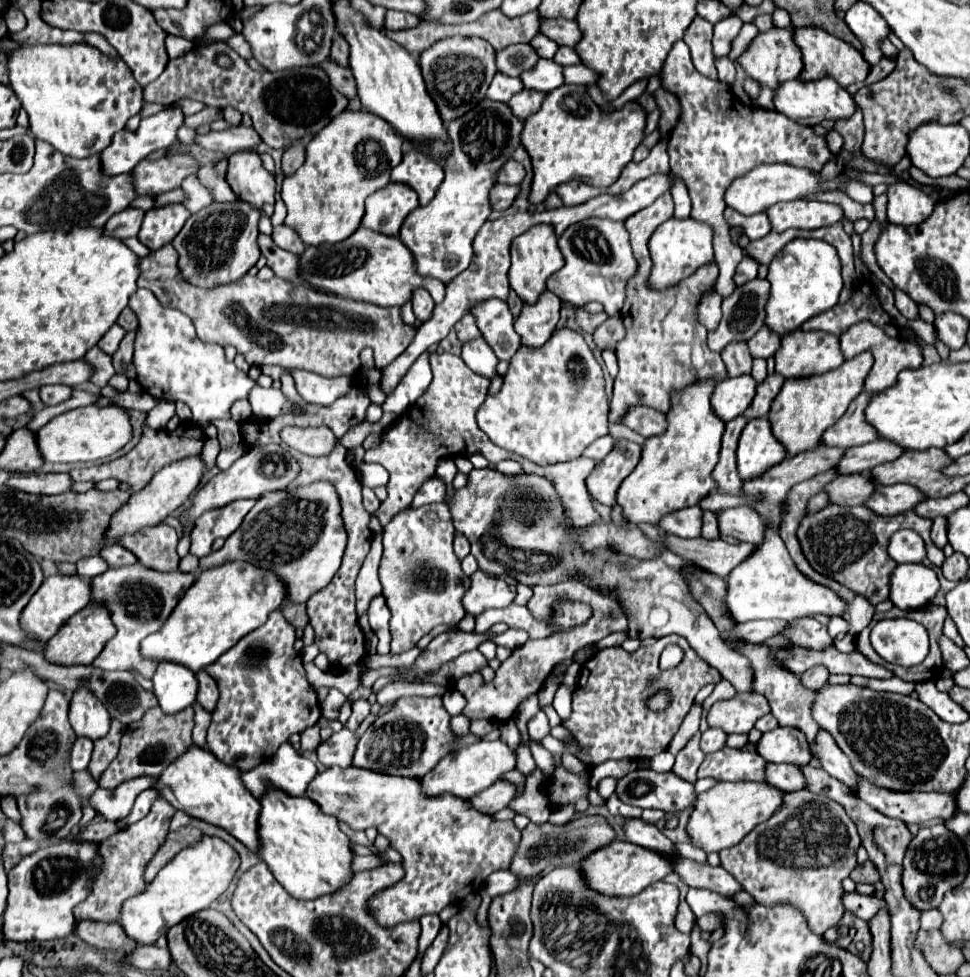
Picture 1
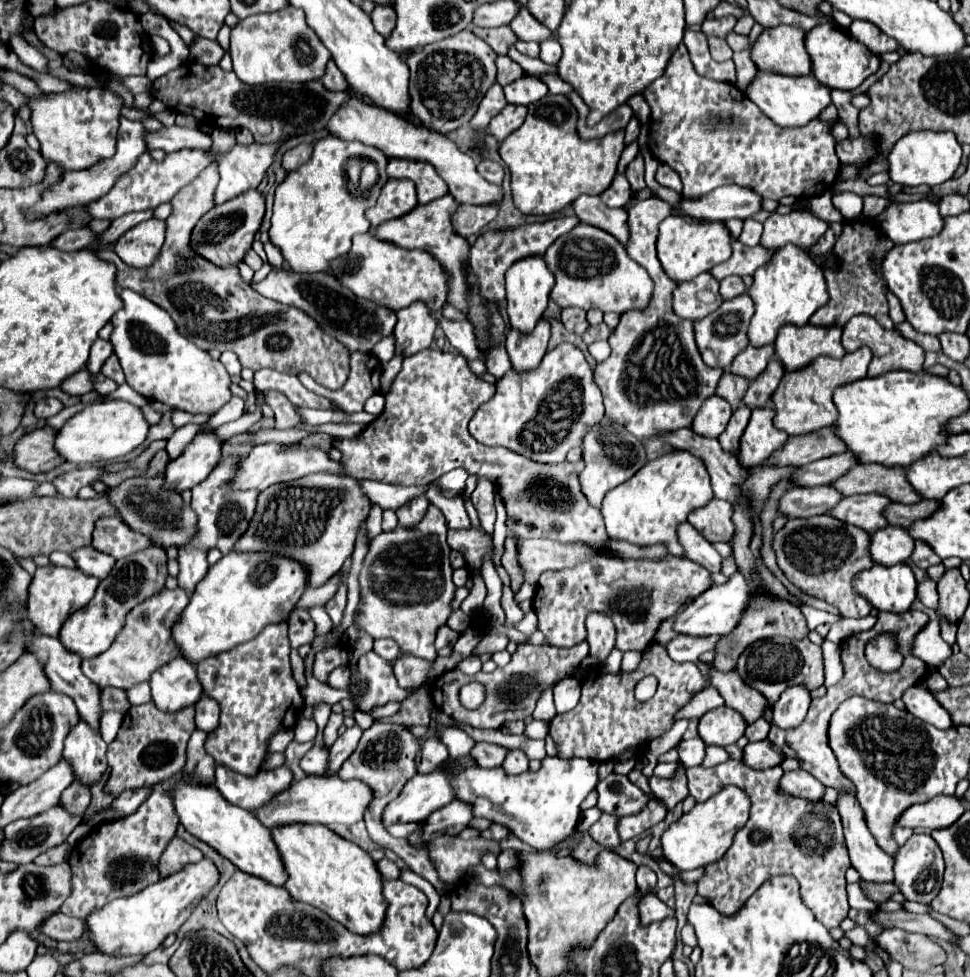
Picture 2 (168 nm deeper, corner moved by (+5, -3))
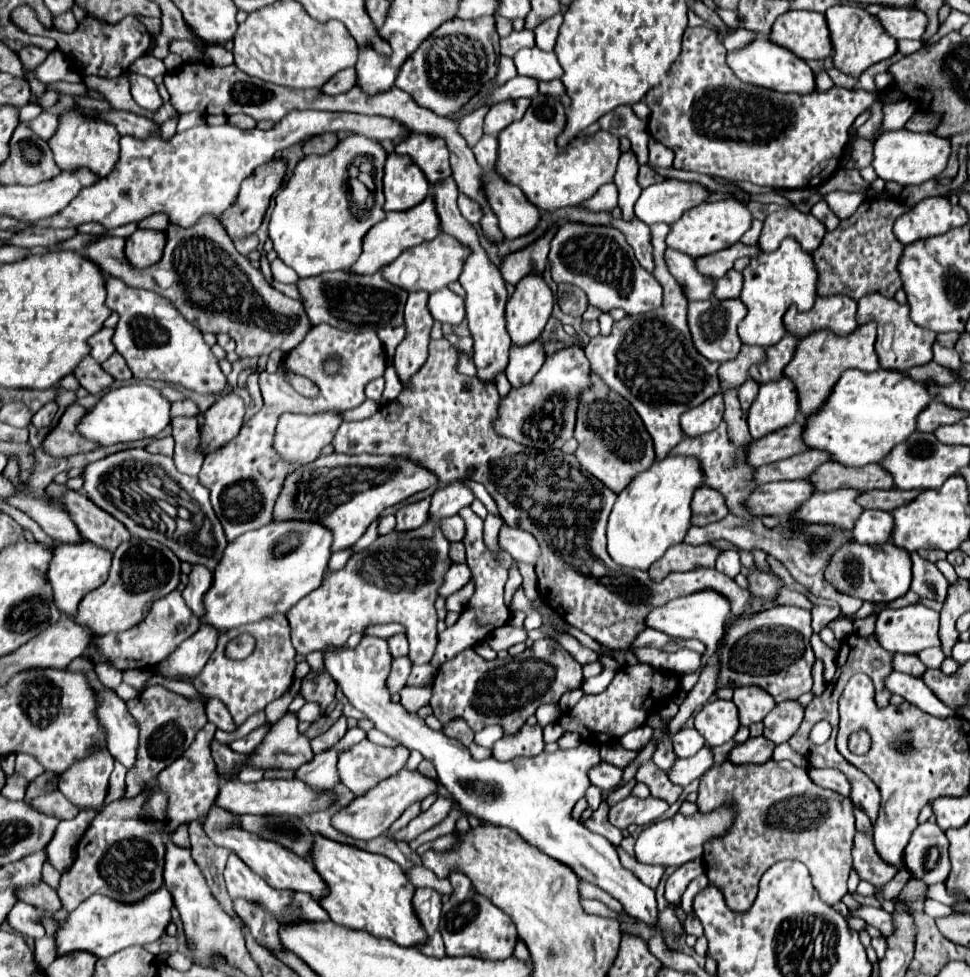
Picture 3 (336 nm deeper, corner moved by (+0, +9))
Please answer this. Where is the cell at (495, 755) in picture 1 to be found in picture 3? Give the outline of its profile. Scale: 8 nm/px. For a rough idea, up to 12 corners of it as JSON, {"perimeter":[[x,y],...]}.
{"perimeter":[[403,768],[341,808],[331,826],[355,840],[389,830],[437,790]]}

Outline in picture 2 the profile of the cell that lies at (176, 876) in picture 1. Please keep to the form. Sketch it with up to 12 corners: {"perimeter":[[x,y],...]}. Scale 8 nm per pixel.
{"perimeter":[[210,858],[86,918],[110,956],[150,954],[220,880]]}

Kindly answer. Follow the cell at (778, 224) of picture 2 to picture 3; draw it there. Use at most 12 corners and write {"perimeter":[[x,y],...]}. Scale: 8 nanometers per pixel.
{"perimeter":[[781,208],[765,218],[759,248],[773,252],[791,236],[805,252],[819,248],[825,226]]}

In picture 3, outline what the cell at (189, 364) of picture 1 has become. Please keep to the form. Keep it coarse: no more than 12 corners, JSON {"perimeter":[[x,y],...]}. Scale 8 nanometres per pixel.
{"perimeter":[[105,280],[137,380],[223,392],[217,358],[169,300]]}

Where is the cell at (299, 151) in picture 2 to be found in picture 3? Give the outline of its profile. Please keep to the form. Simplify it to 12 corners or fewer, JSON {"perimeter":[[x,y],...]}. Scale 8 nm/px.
{"perimeter":[[319,134],[303,144],[305,154],[327,154],[339,142],[337,134]]}

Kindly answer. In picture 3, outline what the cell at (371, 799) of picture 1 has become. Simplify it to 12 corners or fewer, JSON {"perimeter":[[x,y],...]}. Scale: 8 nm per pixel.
{"perimeter":[[227,780],[215,806],[235,814],[325,810],[329,790],[305,782]]}

